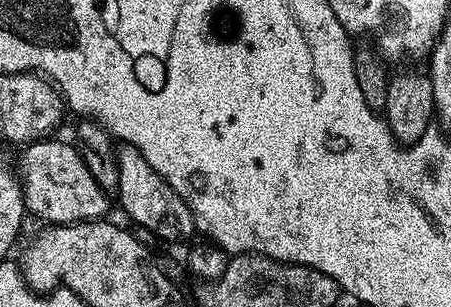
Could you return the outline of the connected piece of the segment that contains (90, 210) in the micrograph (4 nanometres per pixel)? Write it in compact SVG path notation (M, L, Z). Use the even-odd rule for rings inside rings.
M56 137L29 143L22 148L17 178L23 188L23 205L47 225L60 223L90 223L104 218L107 211L108 192L93 181L89 165L85 165L83 154L74 142L62 143Z

